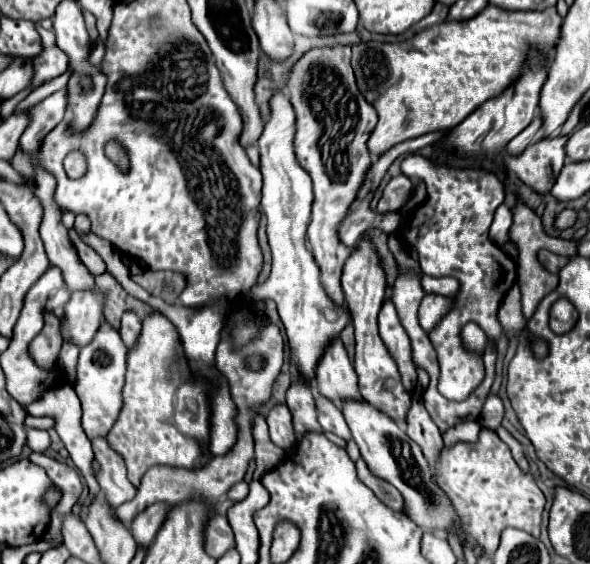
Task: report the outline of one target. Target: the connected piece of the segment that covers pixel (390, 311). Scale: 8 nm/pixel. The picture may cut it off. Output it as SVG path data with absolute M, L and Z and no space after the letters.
M384 301L379 311L378 331L386 347L390 349L394 361L398 363L398 369L402 373L402 383L408 391L416 385L416 369L410 361L410 339L401 325L397 311L392 301Z

